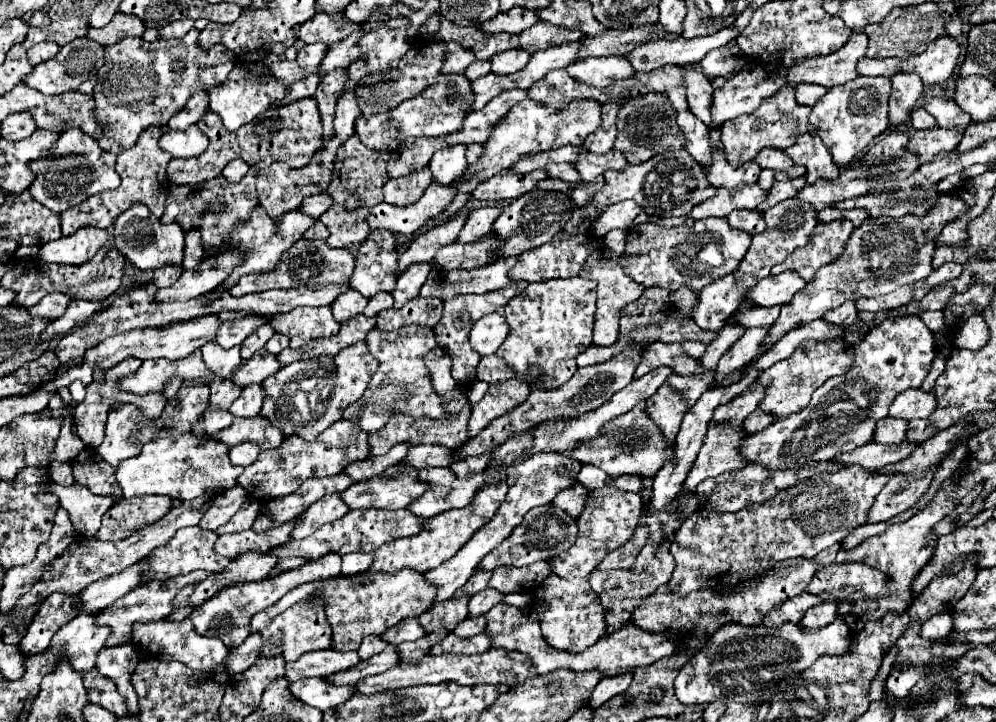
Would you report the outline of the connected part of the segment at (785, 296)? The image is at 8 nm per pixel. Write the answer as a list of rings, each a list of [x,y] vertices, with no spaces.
[[[783,272],[779,276],[767,276],[759,280],[745,296],[753,306],[783,306],[805,286],[805,280],[797,272]]]

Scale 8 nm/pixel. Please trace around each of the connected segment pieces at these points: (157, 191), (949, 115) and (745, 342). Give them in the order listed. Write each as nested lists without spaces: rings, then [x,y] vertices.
[[[151,126],[147,128],[139,142],[121,152],[117,156],[117,174],[121,176],[121,186],[117,190],[109,190],[109,192],[101,192],[91,196],[89,200],[85,200],[81,206],[73,206],[69,210],[65,210],[61,214],[61,228],[63,228],[63,236],[71,236],[75,230],[85,228],[85,226],[93,226],[93,228],[109,228],[115,224],[117,216],[121,212],[125,212],[125,208],[131,208],[135,202],[145,204],[153,216],[161,218],[165,212],[165,200],[169,194],[169,180],[167,180],[167,164],[171,160],[169,152],[159,148],[159,138],[161,138],[161,128]]]
[[[931,98],[925,104],[925,110],[937,120],[937,124],[941,128],[955,128],[955,130],[967,130],[971,120],[969,116],[965,116],[965,112],[961,112],[961,108],[957,108],[955,102],[945,102],[941,98]]]
[[[749,328],[719,360],[715,380],[721,380],[721,376],[729,376],[729,372],[735,372],[737,368],[749,364],[759,354],[759,346],[763,344],[767,332],[767,328]]]

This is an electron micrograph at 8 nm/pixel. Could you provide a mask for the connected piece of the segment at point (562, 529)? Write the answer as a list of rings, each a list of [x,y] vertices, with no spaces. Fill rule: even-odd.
[[[551,504],[533,508],[531,512],[527,512],[523,522],[511,532],[509,538],[481,560],[479,568],[481,570],[495,570],[499,566],[521,568],[521,566],[529,566],[529,564],[539,562],[539,560],[549,560],[553,556],[559,556],[561,552],[565,552],[575,542],[575,536],[577,536],[577,524],[575,522],[577,522],[575,518],[567,516],[563,510],[559,510]]]

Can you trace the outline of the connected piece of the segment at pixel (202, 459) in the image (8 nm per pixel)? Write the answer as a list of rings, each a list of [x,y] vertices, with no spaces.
[[[161,430],[159,436],[145,444],[141,454],[129,460],[123,460],[117,466],[117,482],[123,488],[125,498],[145,496],[145,494],[163,494],[177,500],[193,500],[195,496],[203,496],[207,492],[221,494],[237,486],[237,476],[243,472],[241,466],[233,466],[227,456],[227,448],[215,440],[201,440],[191,432],[175,432]]]

